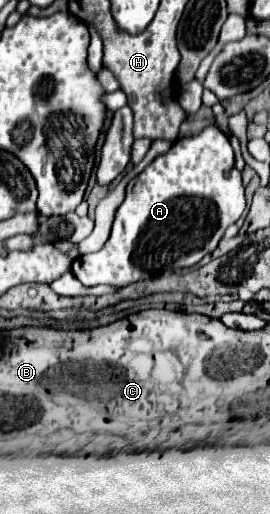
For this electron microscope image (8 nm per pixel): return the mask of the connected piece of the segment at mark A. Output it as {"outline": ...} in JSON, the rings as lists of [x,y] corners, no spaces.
{"outline":[[[207,127],[197,137],[177,139],[167,153],[153,159],[153,163],[149,163],[145,171],[131,181],[125,193],[125,201],[117,209],[109,241],[101,251],[77,257],[73,261],[73,273],[87,287],[103,283],[125,287],[135,281],[157,277],[163,271],[193,267],[203,259],[203,255],[211,253],[217,247],[225,229],[235,223],[243,211],[245,187],[241,183],[241,173],[235,169],[229,139],[219,129]]]}

